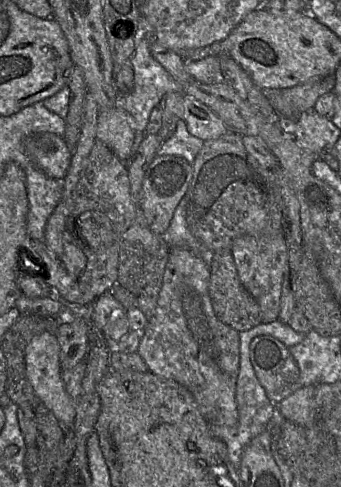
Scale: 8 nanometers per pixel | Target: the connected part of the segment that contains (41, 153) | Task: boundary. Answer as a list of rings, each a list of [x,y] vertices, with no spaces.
[[[50,132],[36,133],[25,140],[24,147],[27,156],[38,169],[50,178],[64,179],[72,151],[63,137]]]

